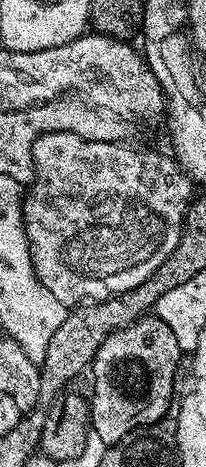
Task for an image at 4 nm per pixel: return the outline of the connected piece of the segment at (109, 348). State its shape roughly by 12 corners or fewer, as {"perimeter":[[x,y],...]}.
{"perimeter":[[145,314],[90,365],[101,445],[169,415],[182,350]]}

